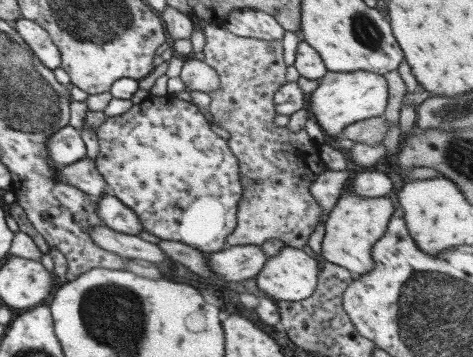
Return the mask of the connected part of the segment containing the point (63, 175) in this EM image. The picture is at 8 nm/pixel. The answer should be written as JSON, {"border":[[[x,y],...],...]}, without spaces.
{"border":[[[85,157],[70,165],[60,166],[55,175],[60,183],[77,187],[83,193],[102,197],[109,193],[102,176],[96,171],[92,159]]]}

